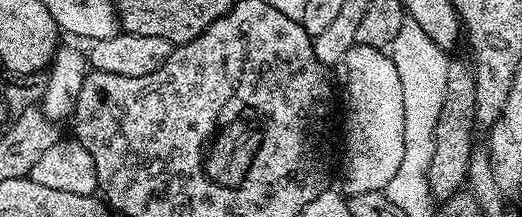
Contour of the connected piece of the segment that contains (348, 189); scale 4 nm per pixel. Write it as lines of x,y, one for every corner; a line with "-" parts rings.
358,44
349,48
345,56
341,56
333,68
333,74
338,89
340,86
347,97
347,111
343,114
342,193
350,196
361,192
386,191
389,180
393,180
397,167
401,164
401,156
405,153
405,104
401,100
401,76
397,76
397,68
390,53

